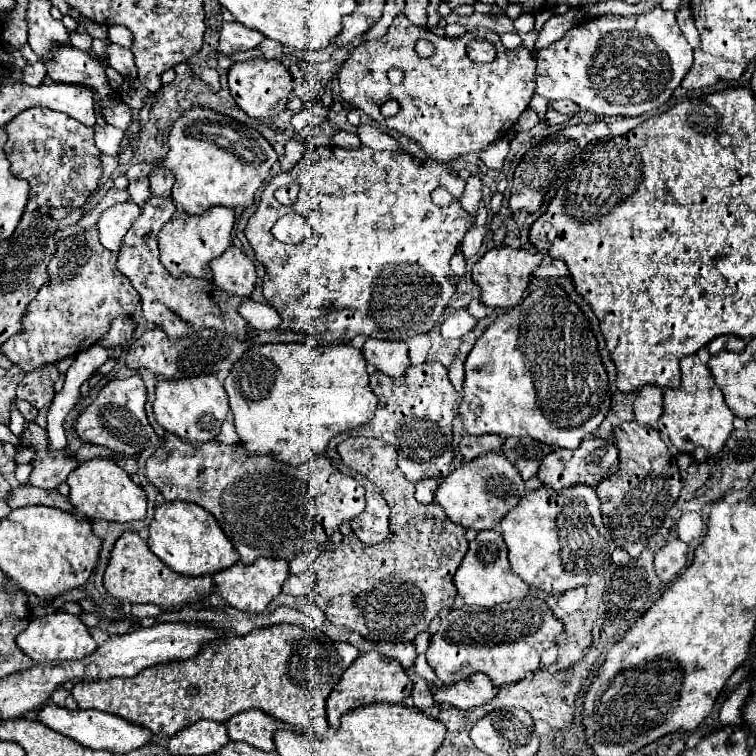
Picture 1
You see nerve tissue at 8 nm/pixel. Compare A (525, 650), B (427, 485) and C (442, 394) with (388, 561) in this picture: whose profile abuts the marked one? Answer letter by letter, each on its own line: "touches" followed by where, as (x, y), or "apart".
A: touches (444, 609)
B: touches (418, 500)
C: touches (396, 459)

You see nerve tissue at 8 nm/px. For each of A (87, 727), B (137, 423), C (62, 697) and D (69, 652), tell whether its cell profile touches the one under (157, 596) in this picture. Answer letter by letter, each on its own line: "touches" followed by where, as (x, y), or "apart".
A: apart
B: apart
C: apart
D: apart

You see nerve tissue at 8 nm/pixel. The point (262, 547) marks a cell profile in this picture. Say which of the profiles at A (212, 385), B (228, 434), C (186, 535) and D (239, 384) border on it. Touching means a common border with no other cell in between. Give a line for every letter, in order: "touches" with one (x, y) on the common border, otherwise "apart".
A: touches (188, 442)
B: touches (226, 442)
C: touches (215, 520)
D: touches (276, 458)

